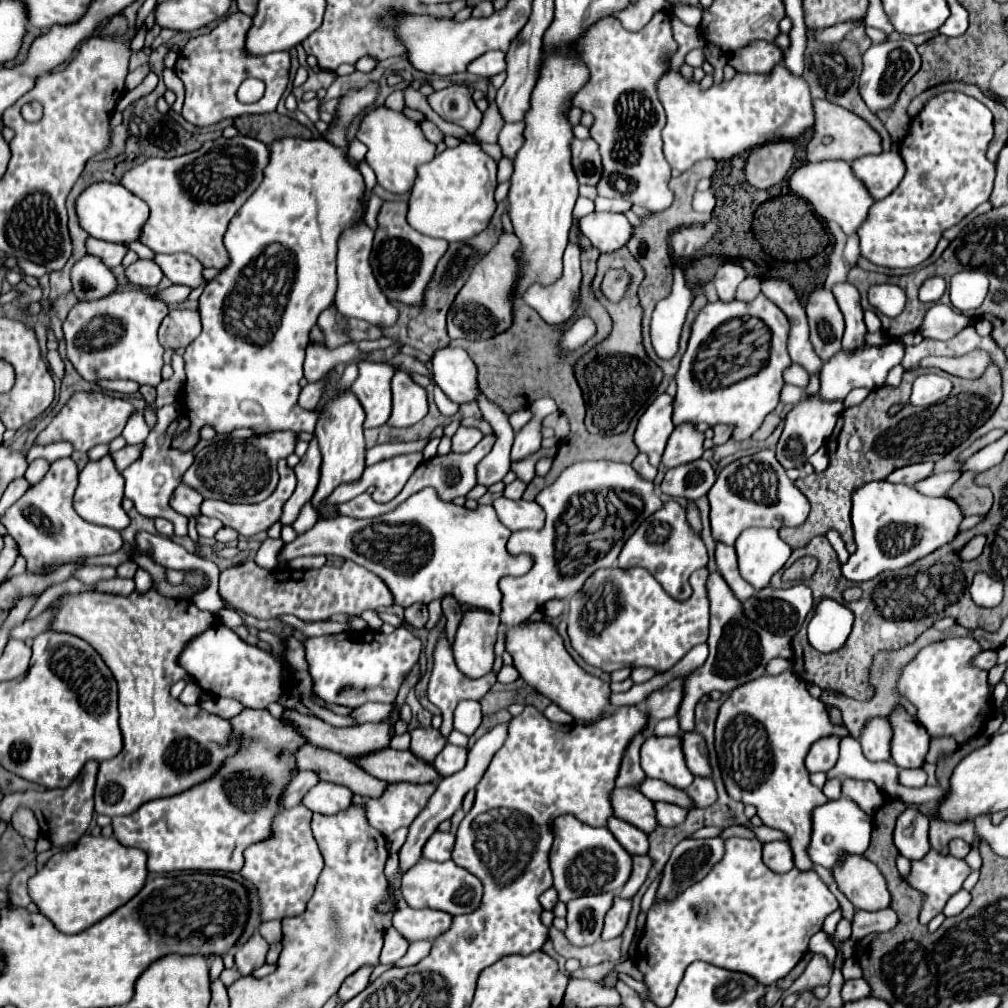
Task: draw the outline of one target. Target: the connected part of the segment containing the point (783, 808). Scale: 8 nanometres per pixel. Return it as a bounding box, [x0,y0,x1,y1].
[715,664,849,872]

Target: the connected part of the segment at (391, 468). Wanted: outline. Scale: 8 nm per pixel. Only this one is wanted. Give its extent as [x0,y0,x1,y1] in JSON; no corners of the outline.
[329,454,423,504]

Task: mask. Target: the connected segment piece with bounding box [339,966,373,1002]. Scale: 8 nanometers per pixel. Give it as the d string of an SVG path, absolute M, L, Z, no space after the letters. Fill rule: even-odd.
M361 966L357 972L353 972L351 976L347 976L347 980L339 988L339 998L343 1002L347 1002L353 996L357 996L361 990L365 990L365 986L369 984L371 972L373 972L373 966Z

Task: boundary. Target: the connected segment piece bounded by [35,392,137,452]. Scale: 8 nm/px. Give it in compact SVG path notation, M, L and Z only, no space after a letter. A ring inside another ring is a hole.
M75 392L69 402L59 410L59 414L53 418L53 422L37 436L37 444L49 444L49 442L59 442L59 440L69 440L75 450L87 452L89 448L97 444L109 444L113 438L117 438L129 416L135 414L137 408L123 400L123 398L113 398L103 392Z

